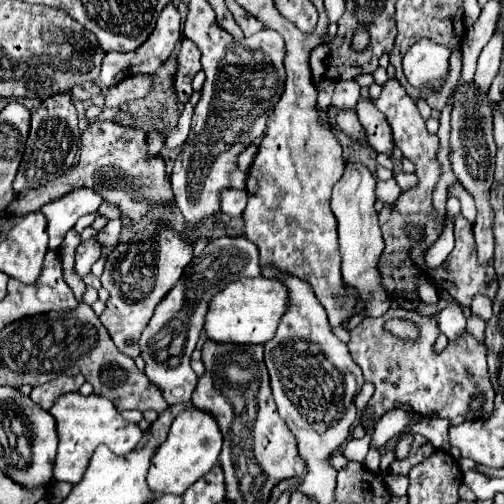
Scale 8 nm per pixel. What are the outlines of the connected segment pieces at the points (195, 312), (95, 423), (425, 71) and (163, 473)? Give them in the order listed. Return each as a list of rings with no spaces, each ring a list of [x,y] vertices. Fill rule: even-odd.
[[[223,236],[207,244],[197,258],[185,268],[177,286],[165,296],[165,300],[155,308],[155,314],[139,338],[141,356],[145,360],[145,374],[153,384],[163,390],[169,404],[191,400],[193,388],[197,386],[197,374],[191,368],[191,354],[199,340],[205,324],[205,312],[209,310],[209,300],[221,292],[229,282],[237,282],[241,276],[255,278],[261,274],[257,260],[257,246],[247,238]]]
[[[71,392],[65,396],[59,396],[53,408],[49,410],[57,422],[57,434],[59,434],[59,448],[57,448],[57,458],[53,464],[53,476],[57,482],[69,482],[77,484],[87,466],[89,460],[99,444],[107,444],[113,454],[125,456],[131,450],[135,450],[137,442],[141,440],[143,432],[137,424],[125,422],[123,416],[117,412],[117,408],[103,396],[91,394],[83,396],[79,392]]]
[[[423,38],[415,42],[403,58],[403,72],[409,84],[417,90],[439,92],[449,72],[449,54],[451,50],[447,46],[433,40]]]
[[[193,408],[177,414],[167,434],[167,440],[157,448],[151,460],[151,468],[147,472],[147,484],[151,492],[183,496],[183,492],[191,484],[201,480],[201,476],[205,476],[205,472],[209,472],[209,468],[215,466],[217,456],[221,452],[221,442],[221,432],[213,416],[209,416],[207,412],[199,412],[197,408]]]

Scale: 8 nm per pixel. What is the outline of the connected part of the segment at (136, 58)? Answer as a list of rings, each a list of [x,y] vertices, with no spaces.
[[[167,4],[165,10],[161,12],[159,20],[157,20],[155,30],[151,32],[151,36],[135,52],[109,52],[109,54],[105,54],[103,70],[99,74],[99,80],[103,82],[103,86],[113,86],[113,84],[119,84],[121,80],[125,80],[125,76],[131,76],[135,72],[155,74],[159,70],[159,66],[171,56],[175,44],[179,42],[179,36],[181,36],[179,12],[177,12],[177,8],[173,4]]]

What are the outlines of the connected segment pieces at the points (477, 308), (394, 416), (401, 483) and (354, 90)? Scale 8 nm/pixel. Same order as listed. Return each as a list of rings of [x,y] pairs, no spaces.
[[[476,295],[470,306],[472,314],[477,314],[483,320],[489,320],[493,315],[492,300],[483,295]]]
[[[401,406],[393,408],[389,412],[385,412],[379,422],[375,424],[375,432],[373,432],[373,446],[385,446],[385,442],[389,438],[393,438],[395,434],[401,434],[403,428],[411,422],[411,414],[405,412]]]
[[[387,474],[385,476],[385,484],[391,492],[391,496],[407,496],[407,476],[393,476],[393,474]]]
[[[355,80],[337,82],[335,84],[335,94],[333,94],[333,106],[353,110],[359,102],[359,96],[361,96],[359,94],[359,84]]]

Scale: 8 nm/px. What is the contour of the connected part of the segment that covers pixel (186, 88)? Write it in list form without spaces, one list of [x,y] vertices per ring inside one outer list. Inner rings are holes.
[[[183,40],[181,44],[181,52],[179,52],[179,70],[177,70],[177,78],[175,78],[175,88],[179,94],[181,102],[189,102],[193,90],[191,90],[191,80],[193,76],[201,70],[201,52],[199,48],[191,42],[191,40]]]

